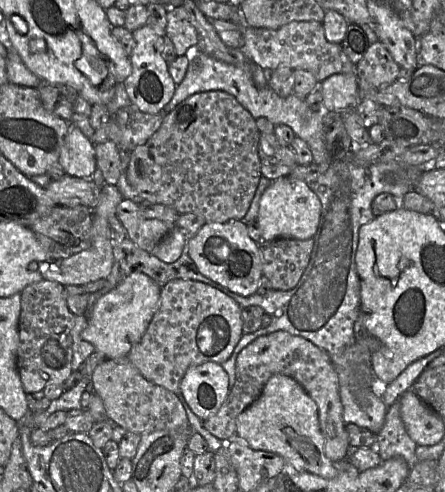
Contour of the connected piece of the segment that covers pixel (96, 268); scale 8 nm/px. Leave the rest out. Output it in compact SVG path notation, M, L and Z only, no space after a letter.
M103 185L100 189L98 204L92 211L92 244L91 246L68 258L42 263L40 273L43 280L55 281L63 286L84 285L99 279L106 279L111 273L114 254L113 243L109 231L109 218L116 216L116 208L124 198L116 185Z

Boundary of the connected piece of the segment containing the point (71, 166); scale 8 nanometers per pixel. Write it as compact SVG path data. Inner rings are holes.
M69 122L58 161L66 175L79 178L91 178L97 168L95 145L78 127Z

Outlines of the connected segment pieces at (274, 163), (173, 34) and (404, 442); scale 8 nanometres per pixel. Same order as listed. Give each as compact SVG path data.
M260 134L258 153L261 174L270 181L287 176L296 167L295 153L273 134Z
M181 7L168 8L164 34L172 41L176 54L185 55L191 46L197 45L197 32L187 11Z
M397 400L388 407L384 425L377 434L377 442L370 448L377 451L382 461L402 457L412 468L418 461L415 455L417 446L406 431Z

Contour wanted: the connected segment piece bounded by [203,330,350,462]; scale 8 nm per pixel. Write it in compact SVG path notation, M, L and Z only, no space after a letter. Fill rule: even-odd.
M278 330L260 336L244 347L236 360L236 380L218 412L203 420L204 427L220 440L228 440L236 434L239 414L248 408L261 394L265 384L274 374L284 374L296 380L318 408L320 430L324 436L325 454L332 462L347 457L348 433L343 421L343 405L339 394L339 378L328 353L301 336Z

